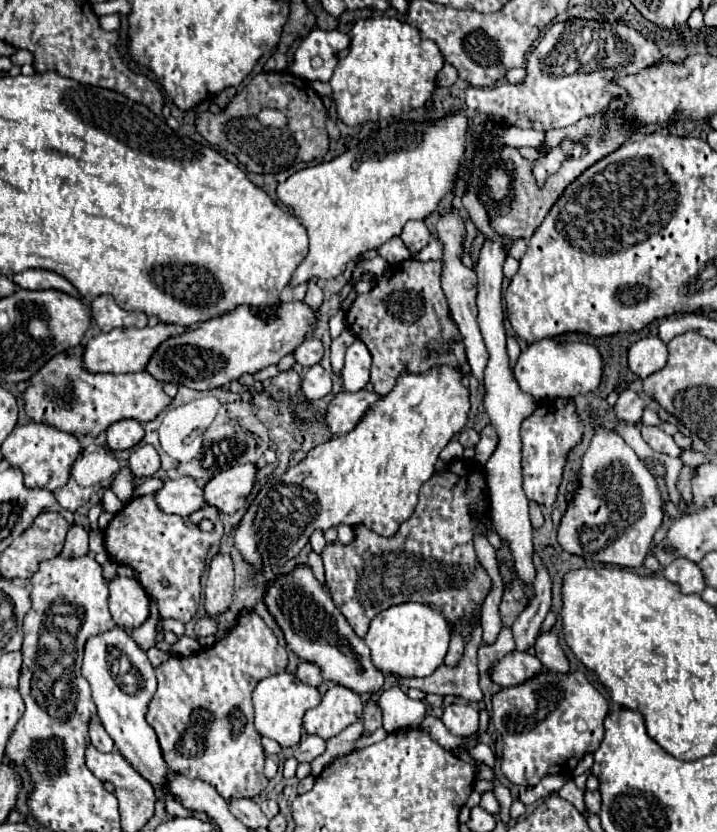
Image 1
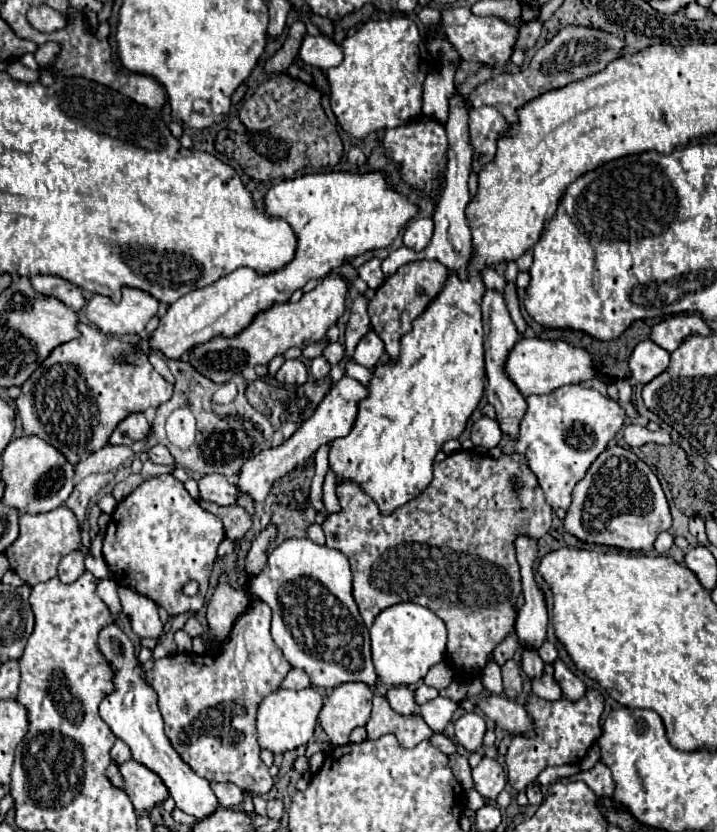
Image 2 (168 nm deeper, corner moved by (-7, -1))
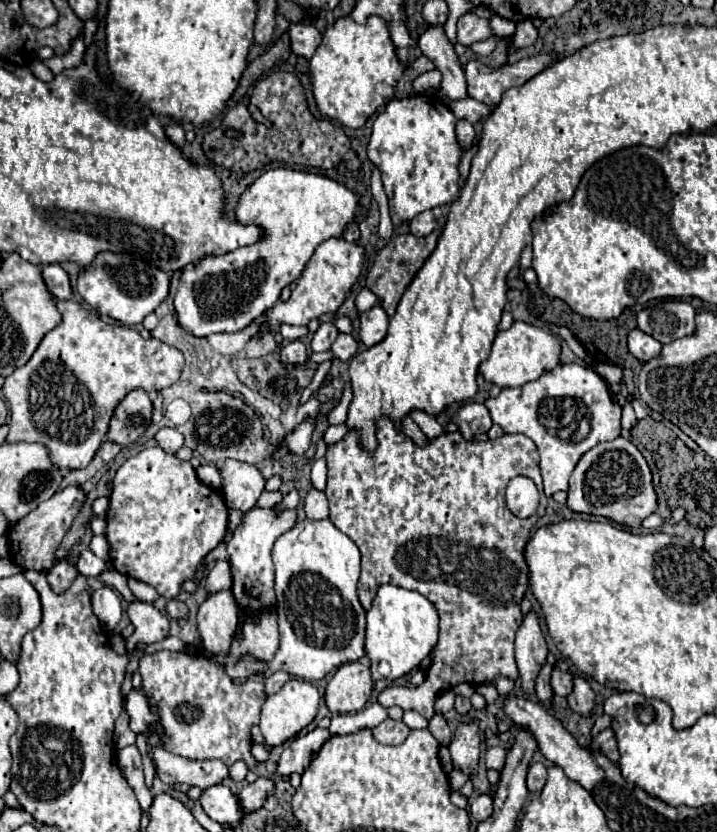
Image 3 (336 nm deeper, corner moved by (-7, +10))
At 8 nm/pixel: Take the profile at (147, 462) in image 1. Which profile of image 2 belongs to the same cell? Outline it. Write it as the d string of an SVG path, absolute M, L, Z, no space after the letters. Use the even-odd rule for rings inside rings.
M162 444L152 446L152 448L148 450L148 458L150 458L154 464L174 464L174 460L172 460L168 448L162 446Z

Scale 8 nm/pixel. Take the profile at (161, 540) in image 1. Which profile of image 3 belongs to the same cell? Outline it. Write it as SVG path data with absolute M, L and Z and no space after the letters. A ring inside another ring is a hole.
M152 447L126 459L116 471L106 521L106 539L110 541L110 561L114 569L154 587L166 599L174 599L180 593L182 581L194 575L200 559L224 539L228 531L228 507L224 495L204 485L188 461L180 461L160 447Z

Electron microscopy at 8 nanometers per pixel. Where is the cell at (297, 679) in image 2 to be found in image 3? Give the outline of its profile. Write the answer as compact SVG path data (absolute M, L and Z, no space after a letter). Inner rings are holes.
M274 673L274 675L270 675L270 677L264 681L264 695L266 695L266 697L274 695L288 679L290 679L288 673Z

